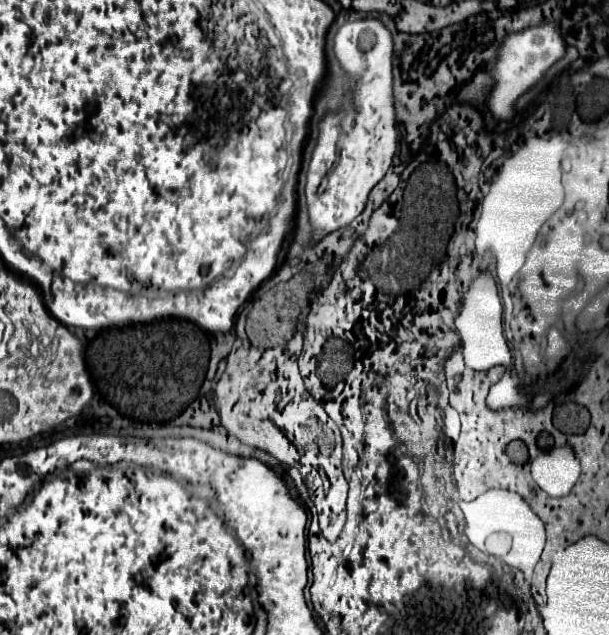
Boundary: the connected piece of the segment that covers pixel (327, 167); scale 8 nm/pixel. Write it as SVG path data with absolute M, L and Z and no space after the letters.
M377 17L347 21L335 35L335 55L341 61L341 67L351 77L357 77L357 91L355 91L357 119L353 121L353 125L343 125L343 115L333 113L333 115L325 115L325 119L319 125L321 133L319 133L319 141L317 141L317 147L313 151L313 159L307 171L307 187L305 187L315 241L321 239L325 233L347 227L357 215L361 215L367 205L367 197L371 189L385 177L385 173L391 167L391 159L394 158L398 146L396 113L394 99L391 96L393 45L395 41L393 41L391 31Z

